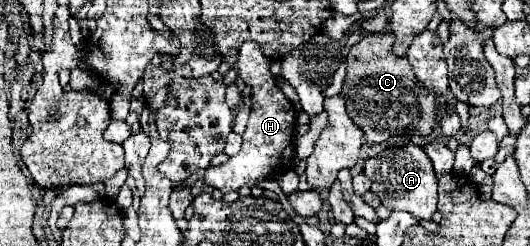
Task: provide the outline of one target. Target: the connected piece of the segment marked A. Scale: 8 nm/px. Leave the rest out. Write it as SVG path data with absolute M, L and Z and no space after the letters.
M417 144L397 146L393 150L385 150L365 162L365 176L373 182L371 192L379 196L381 204L387 210L405 210L415 218L431 220L437 210L437 176L433 172L433 164L429 156Z

